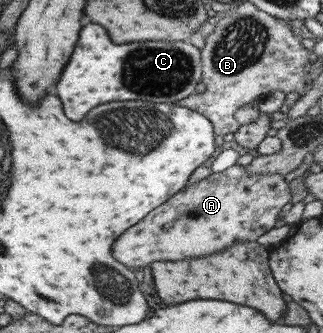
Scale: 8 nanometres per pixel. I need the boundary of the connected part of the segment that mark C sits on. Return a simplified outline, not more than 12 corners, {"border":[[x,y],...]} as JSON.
{"border":[[81,29],[55,89],[81,121],[109,101],[180,101],[202,81],[190,41],[115,45]]}

